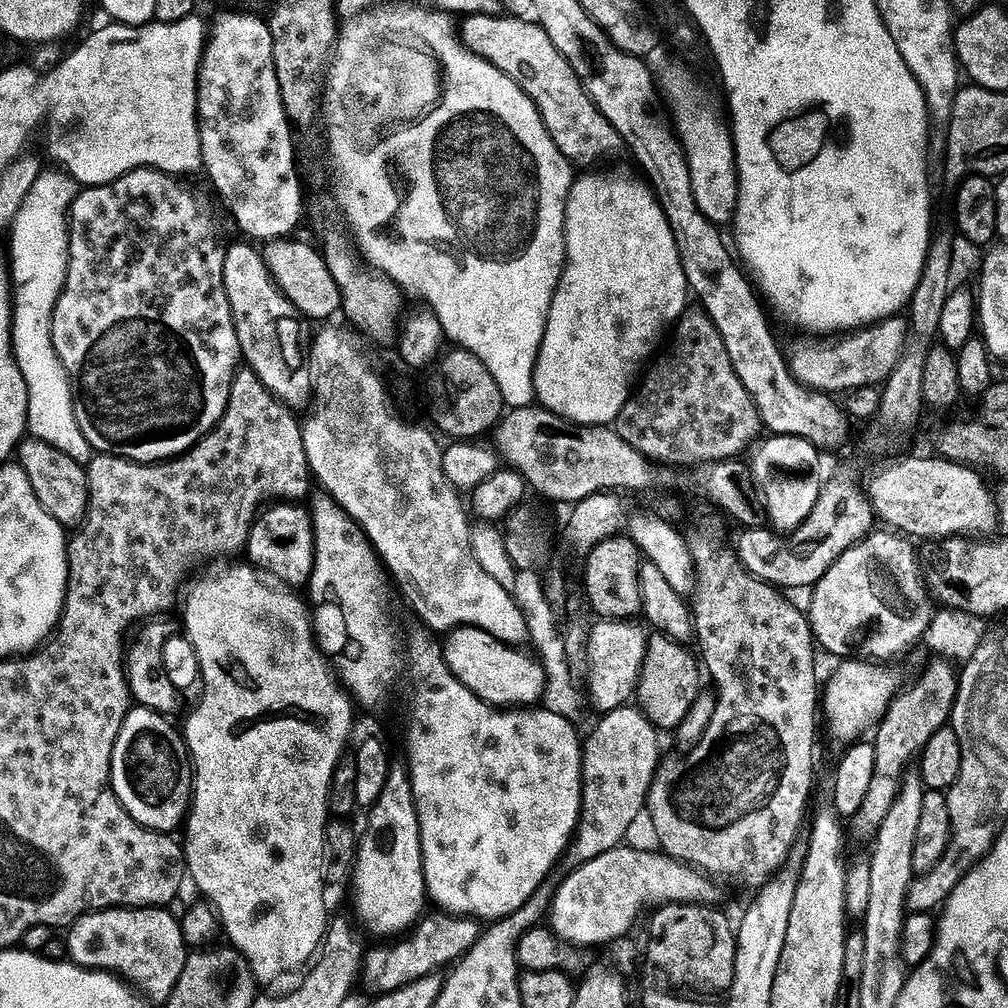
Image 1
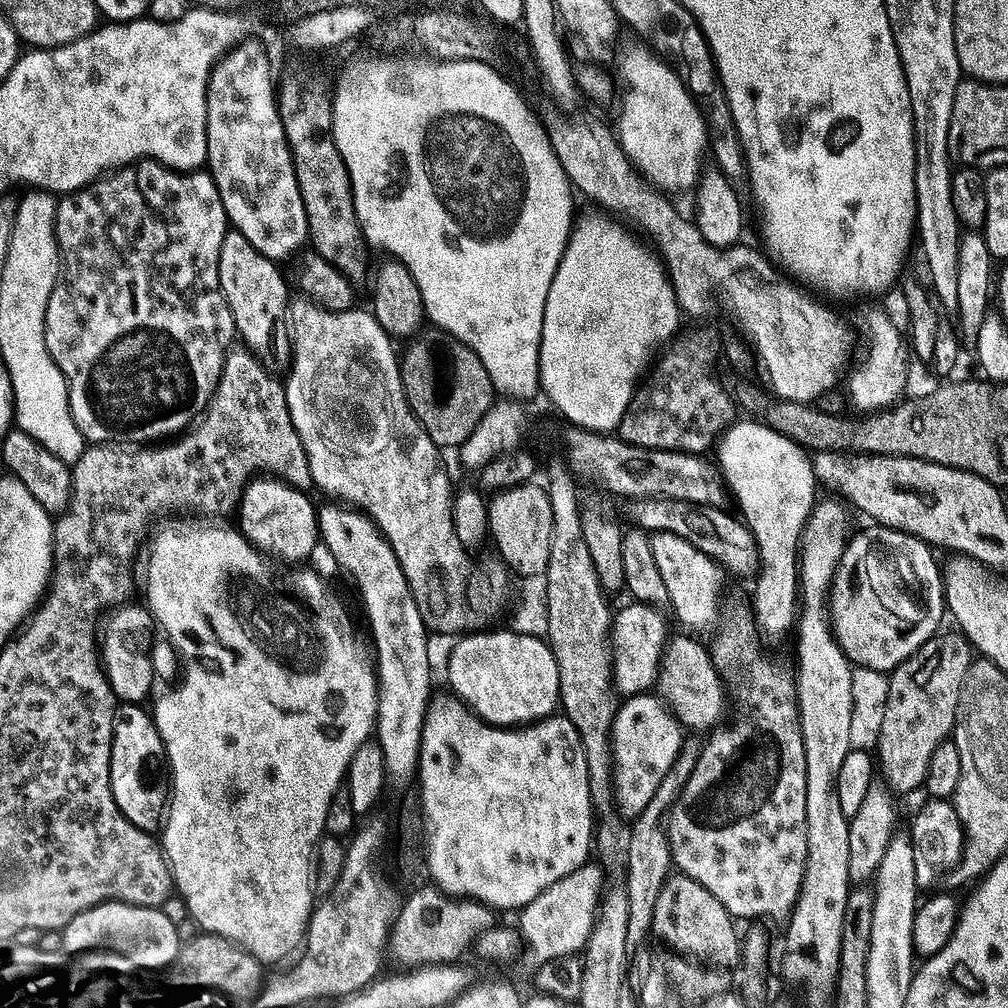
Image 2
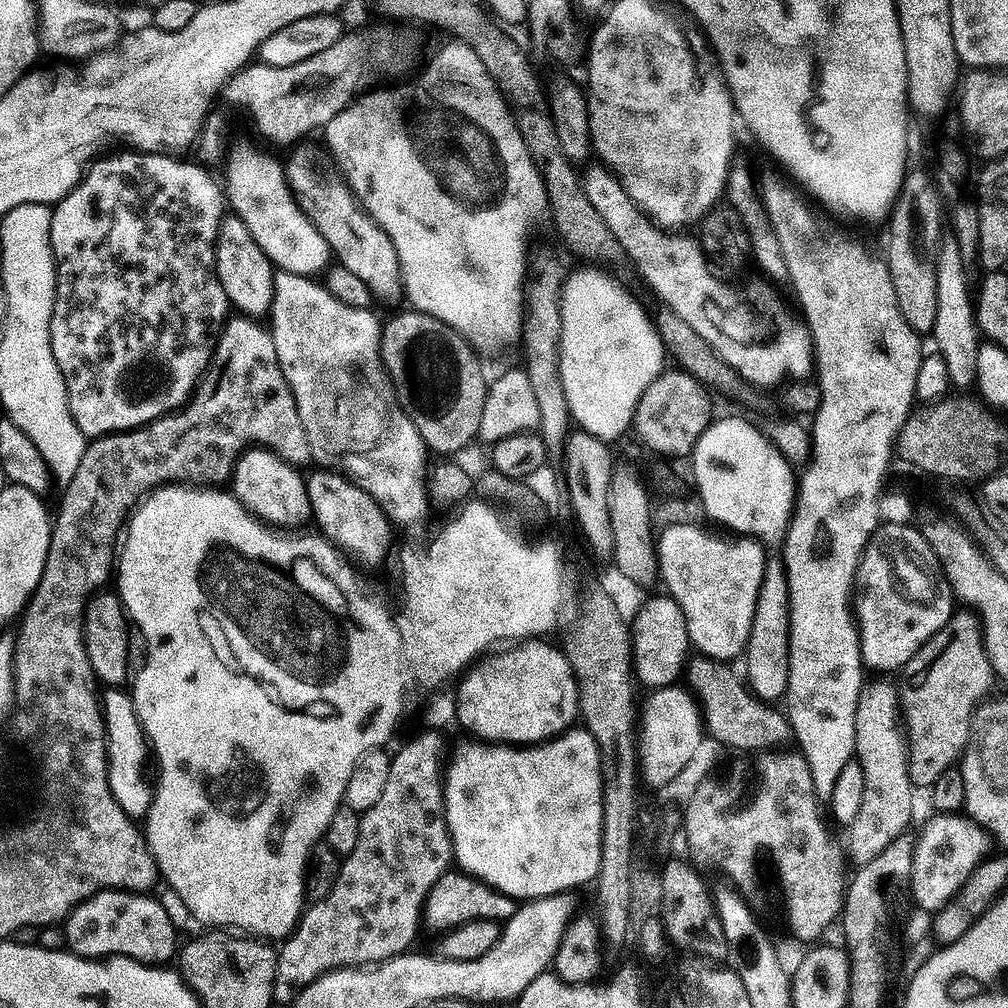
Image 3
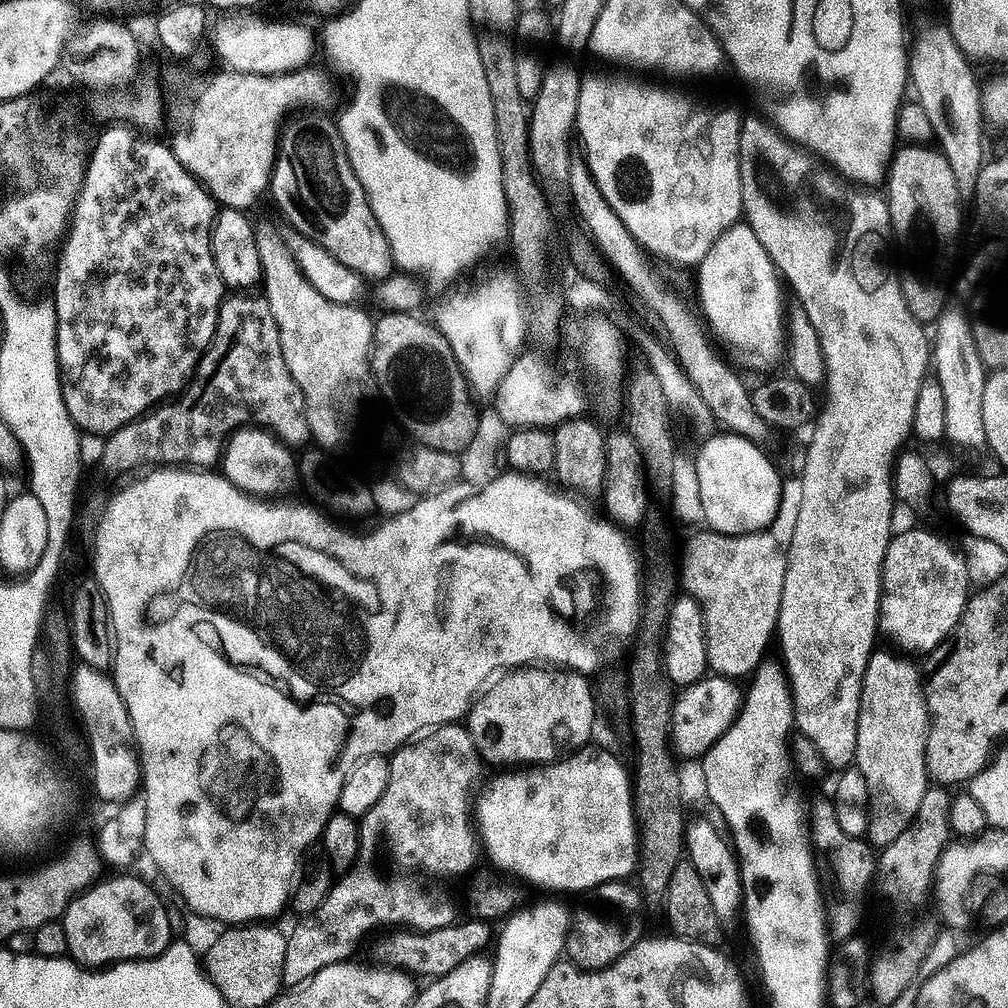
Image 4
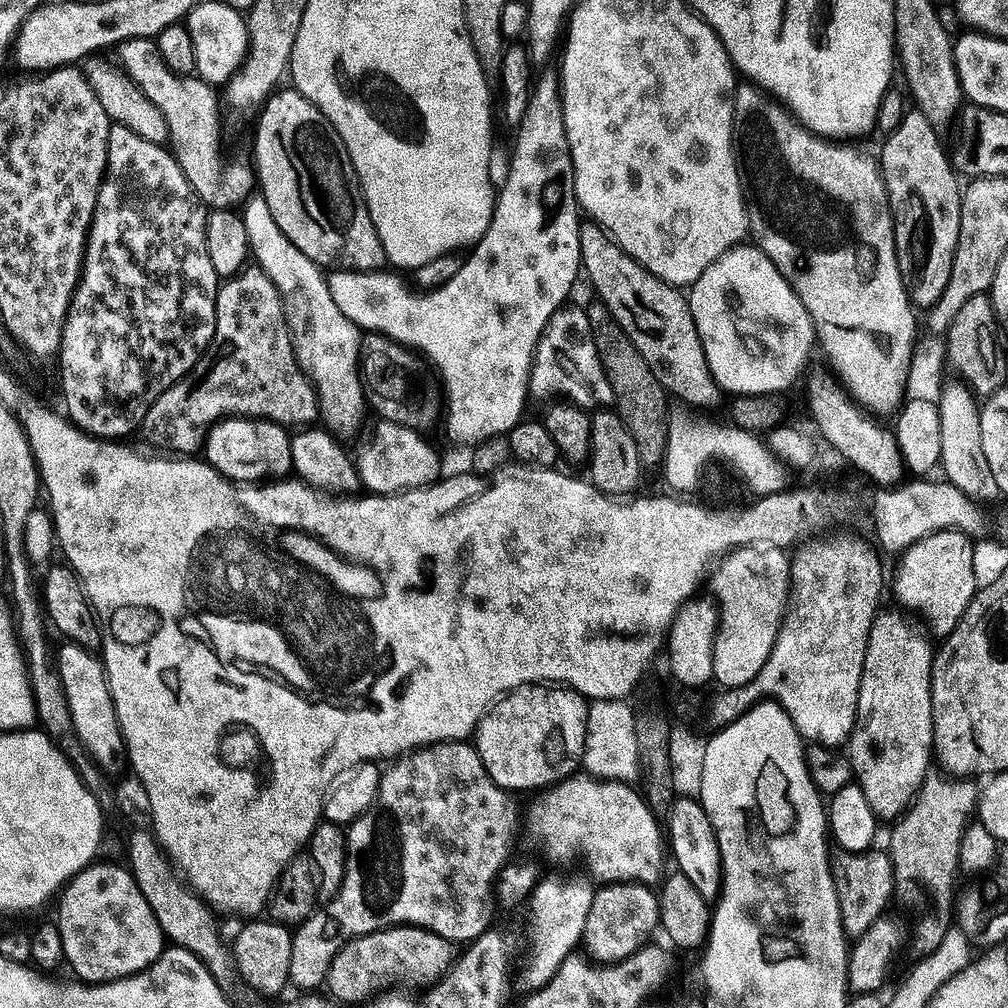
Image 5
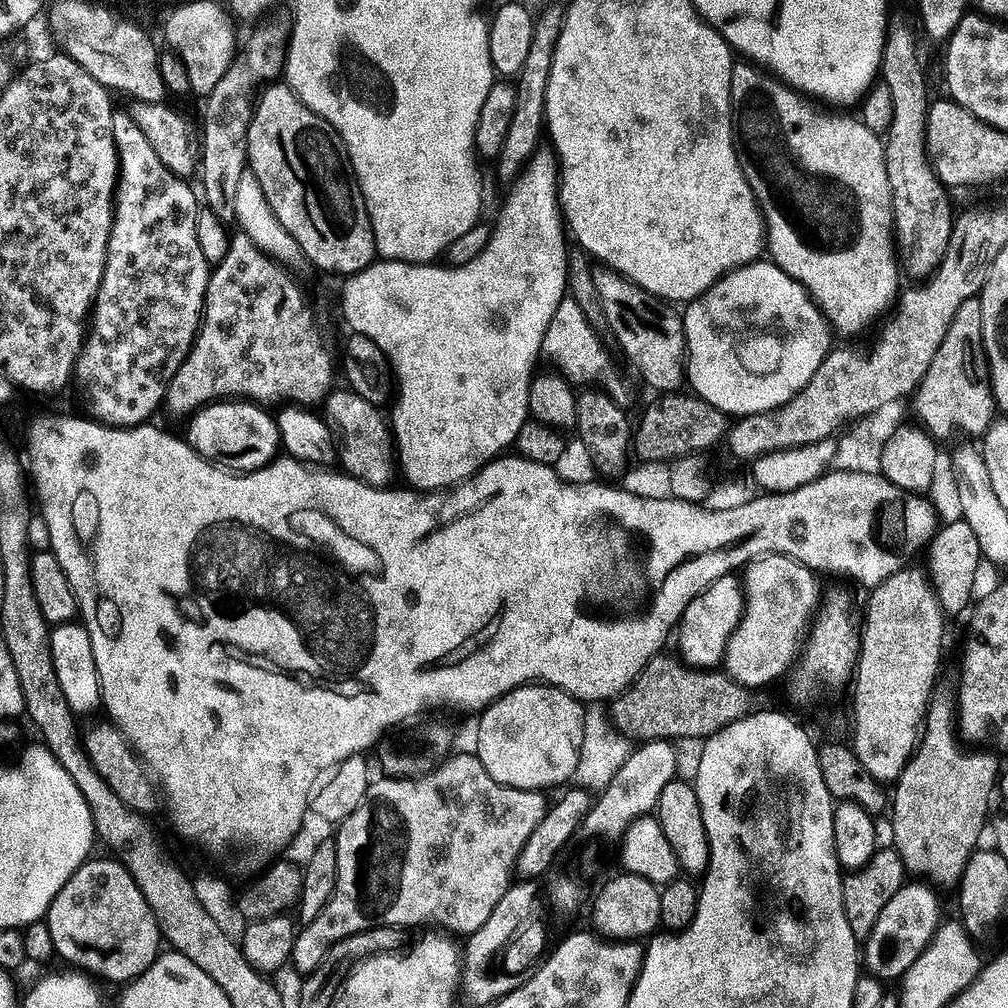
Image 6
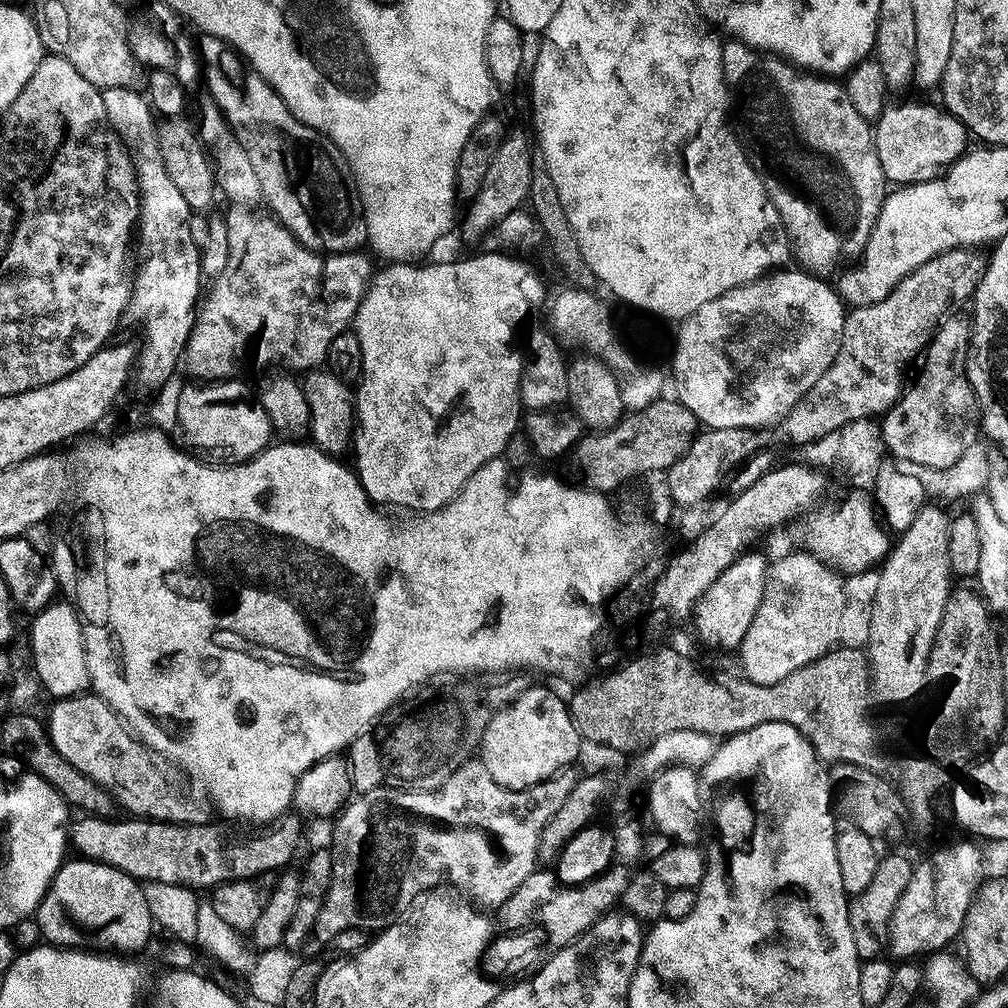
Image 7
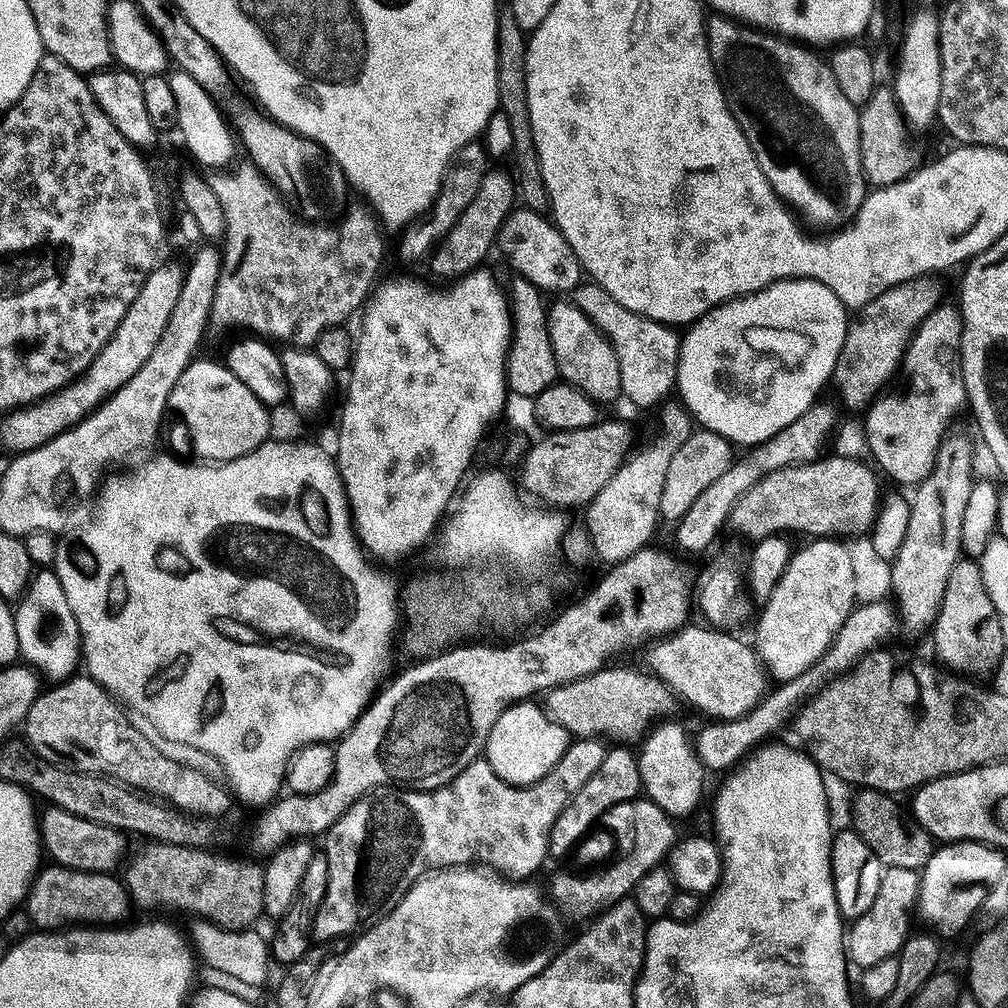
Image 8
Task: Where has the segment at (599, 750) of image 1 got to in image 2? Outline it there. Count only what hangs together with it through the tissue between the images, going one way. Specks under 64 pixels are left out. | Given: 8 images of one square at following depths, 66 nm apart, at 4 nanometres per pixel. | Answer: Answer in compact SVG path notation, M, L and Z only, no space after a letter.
M644 693L621 703L612 728L611 744L615 765L615 801L623 819L628 818L632 822L645 812L675 764L685 739L682 724L657 695Z

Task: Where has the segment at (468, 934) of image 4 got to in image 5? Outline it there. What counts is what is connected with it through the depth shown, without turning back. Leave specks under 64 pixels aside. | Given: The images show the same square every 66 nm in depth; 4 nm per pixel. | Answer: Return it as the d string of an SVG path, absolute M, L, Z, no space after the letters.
M412 925L385 928L374 934L357 936L349 942L331 963L324 988L335 1003L360 1004L375 995L376 979L394 980L398 986L404 986L400 984L406 982L430 986L451 971L456 961L454 951L456 948L451 940L442 939L423 928Z

